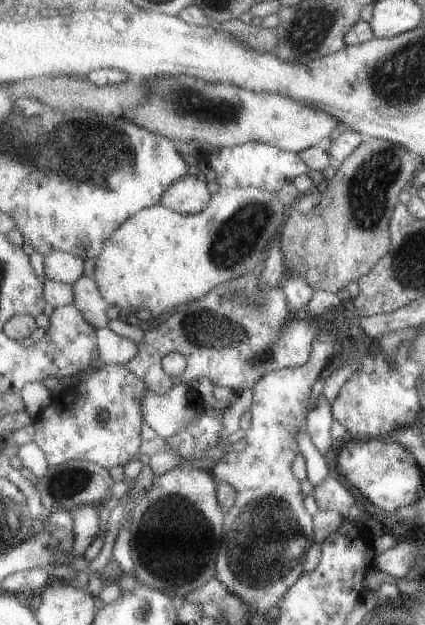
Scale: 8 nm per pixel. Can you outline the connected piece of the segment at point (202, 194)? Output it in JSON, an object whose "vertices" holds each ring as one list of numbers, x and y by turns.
{"vertices":[[186,175,168,188,162,195,161,203,185,215,196,214,208,206,212,195,207,182,202,182,197,175]]}

